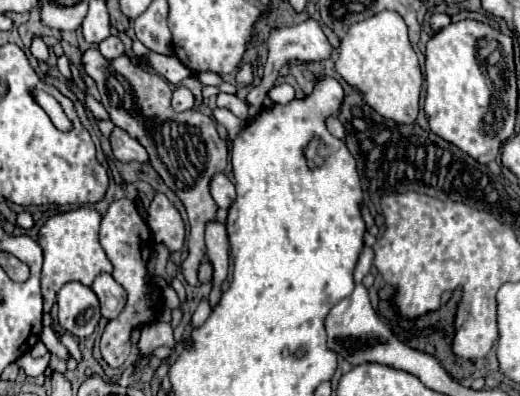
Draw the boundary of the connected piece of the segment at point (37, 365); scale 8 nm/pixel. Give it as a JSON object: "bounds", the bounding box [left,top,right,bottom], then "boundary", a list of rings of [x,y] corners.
{"bounds":[16,355,48,377],"boundary":[[[22,355],[16,363],[26,371],[26,375],[30,375],[30,377],[38,377],[38,375],[42,375],[44,369],[48,367],[48,355],[40,357],[40,359],[32,359],[30,355]]]}

